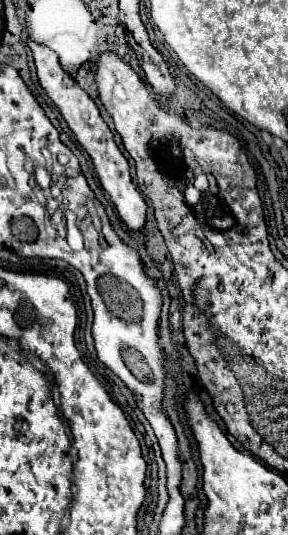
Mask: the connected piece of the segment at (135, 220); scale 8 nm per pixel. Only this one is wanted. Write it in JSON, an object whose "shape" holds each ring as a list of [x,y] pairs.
{"shape":[[[28,41],[32,55],[34,55],[34,63],[36,63],[36,71],[38,71],[38,81],[40,87],[46,91],[46,95],[50,97],[50,101],[54,103],[54,107],[60,111],[62,119],[68,123],[68,127],[72,129],[72,133],[76,135],[76,141],[82,145],[82,149],[90,155],[94,171],[102,183],[102,187],[106,189],[106,193],[110,195],[112,203],[118,209],[120,219],[126,223],[126,227],[130,231],[142,231],[142,227],[146,225],[146,203],[142,199],[142,195],[138,193],[136,185],[132,183],[130,177],[130,165],[128,159],[120,153],[114,135],[110,131],[110,127],[106,125],[106,121],[100,117],[100,111],[96,107],[96,103],[88,97],[88,93],[84,89],[80,89],[74,79],[60,67],[56,53],[52,53],[48,47],[38,45],[34,41]]]}

